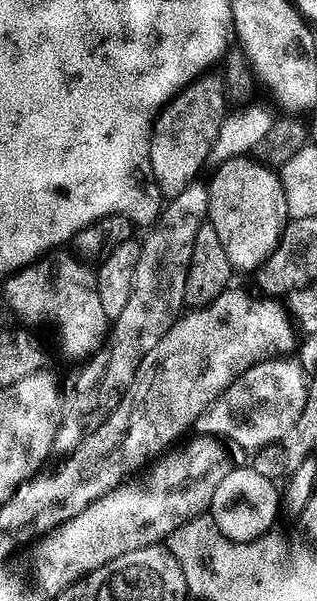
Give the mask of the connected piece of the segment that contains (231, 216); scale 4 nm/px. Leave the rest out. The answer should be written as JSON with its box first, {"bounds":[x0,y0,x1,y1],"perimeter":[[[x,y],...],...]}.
{"bounds":[206,156,289,271],"perimeter":[[[251,156],[225,159],[215,167],[215,175],[211,182],[206,183],[209,192],[209,208],[207,209],[207,221],[217,228],[217,236],[221,239],[225,253],[229,256],[232,267],[236,271],[258,271],[264,260],[274,252],[279,243],[279,237],[283,235],[283,228],[289,215],[285,204],[285,192],[278,173],[272,167],[263,165],[262,162]]]}

